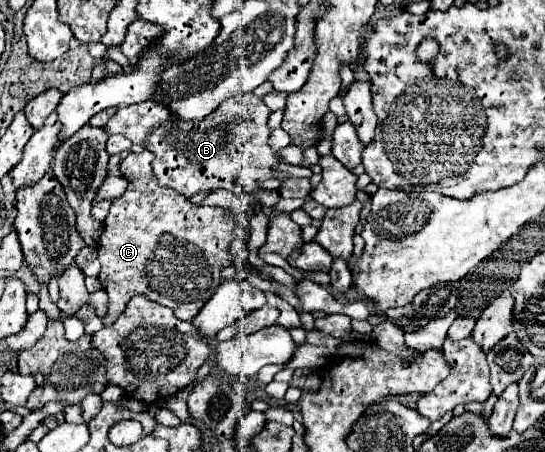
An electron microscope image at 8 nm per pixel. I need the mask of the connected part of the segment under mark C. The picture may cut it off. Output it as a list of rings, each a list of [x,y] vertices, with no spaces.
[[[148,150],[124,158],[120,170],[134,180],[126,194],[114,200],[98,240],[98,260],[102,264],[98,278],[108,294],[104,326],[110,326],[136,294],[152,294],[146,298],[190,322],[216,292],[222,268],[232,264],[230,244],[238,236],[236,220],[230,220],[218,206],[196,206],[178,192],[158,186],[150,162],[152,154]]]

